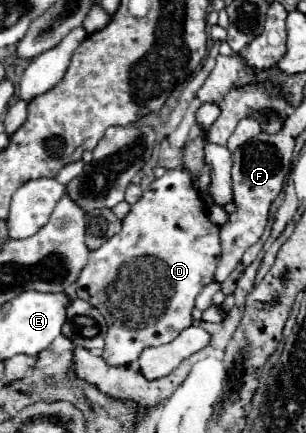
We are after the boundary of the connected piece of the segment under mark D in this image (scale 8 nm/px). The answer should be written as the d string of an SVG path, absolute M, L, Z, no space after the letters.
M168 170L144 190L144 196L122 220L122 230L98 250L90 252L90 260L76 282L76 294L80 300L90 302L102 312L102 316L106 316L108 332L104 338L102 358L110 366L128 366L138 360L144 348L166 344L184 328L192 326L190 312L194 308L194 300L202 288L212 282L220 260L218 234L218 226L210 222L208 210L202 204L192 178L186 172Z

